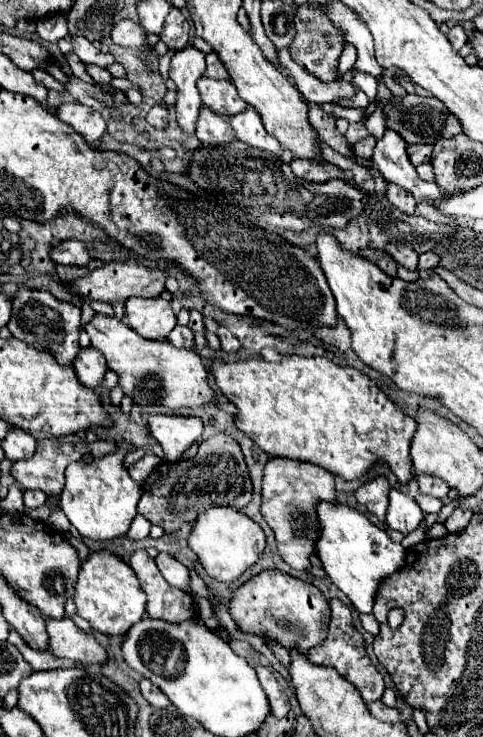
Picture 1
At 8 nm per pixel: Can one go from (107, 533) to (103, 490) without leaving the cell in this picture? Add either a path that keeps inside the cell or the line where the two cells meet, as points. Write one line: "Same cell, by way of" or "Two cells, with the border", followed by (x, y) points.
Same cell, by way of (109, 512)

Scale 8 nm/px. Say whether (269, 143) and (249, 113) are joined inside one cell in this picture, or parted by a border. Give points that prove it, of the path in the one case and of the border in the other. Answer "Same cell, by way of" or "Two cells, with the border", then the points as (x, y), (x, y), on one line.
Same cell, by way of (254, 139)

